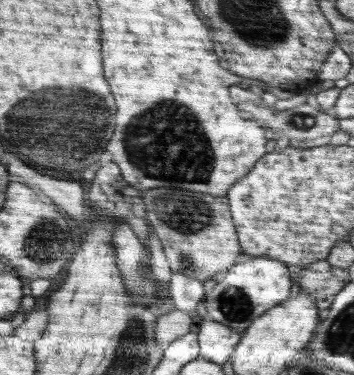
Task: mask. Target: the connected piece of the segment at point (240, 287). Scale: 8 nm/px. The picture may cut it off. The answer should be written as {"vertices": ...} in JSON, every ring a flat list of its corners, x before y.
{"vertices":[[268,256,246,258,224,271,212,291,205,293,202,315,244,334,262,313,286,300,290,286,288,263]]}

